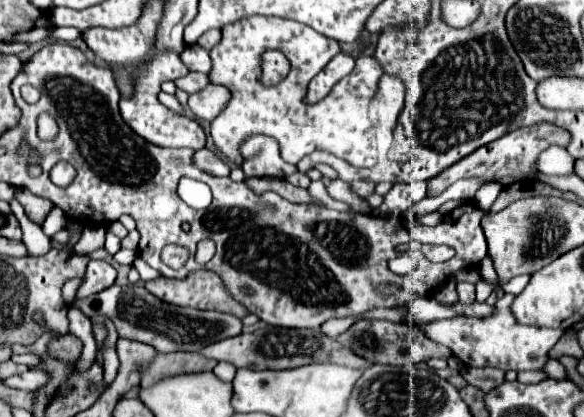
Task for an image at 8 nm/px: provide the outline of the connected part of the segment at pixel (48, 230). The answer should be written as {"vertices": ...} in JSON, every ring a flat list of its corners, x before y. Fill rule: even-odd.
{"vertices":[[53,207,51,213,47,215,43,223,43,233,45,233,47,237,53,237,55,233,59,233,59,231,65,229,65,227,67,227,67,217,65,217,65,213,63,213,61,209]]}

